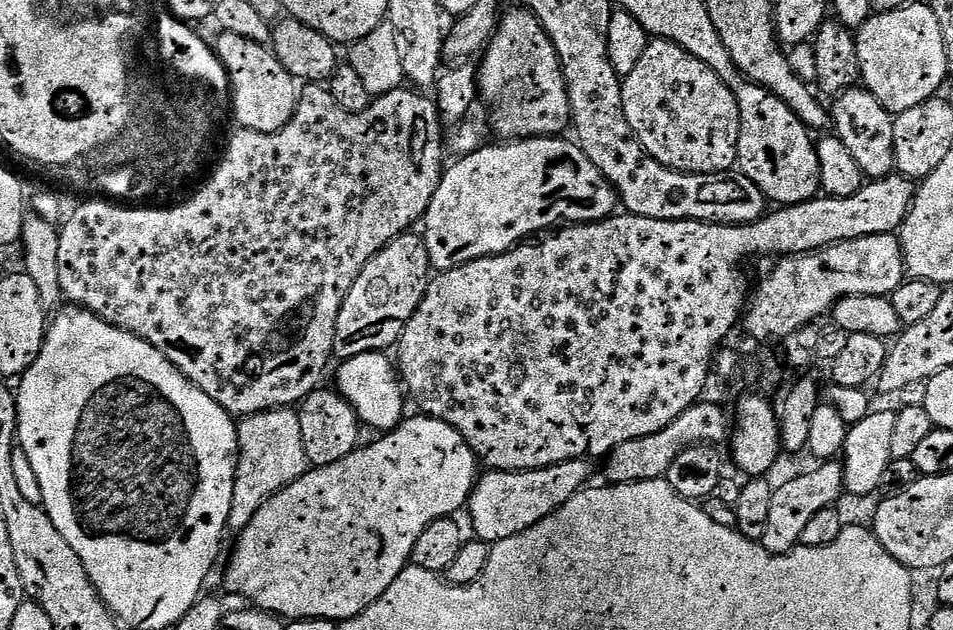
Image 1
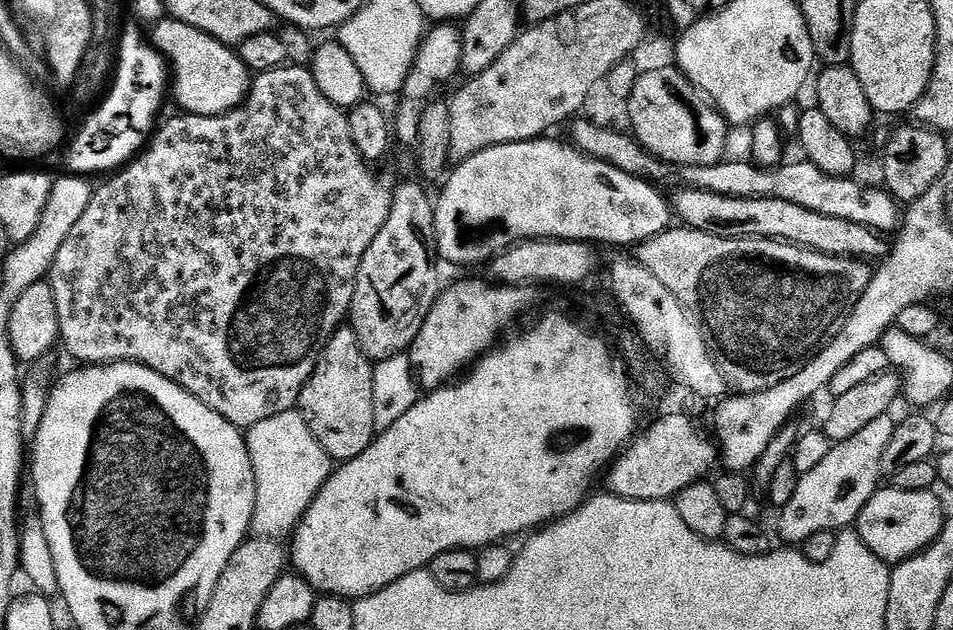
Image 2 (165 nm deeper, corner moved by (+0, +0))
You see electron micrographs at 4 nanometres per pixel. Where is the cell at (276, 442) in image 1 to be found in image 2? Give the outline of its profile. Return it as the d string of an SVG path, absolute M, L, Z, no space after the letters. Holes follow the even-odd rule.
M296 410L274 414L274 418L266 418L253 428L247 429L246 443L248 460L252 464L252 481L256 483L256 501L254 502L251 531L260 538L283 537L283 532L287 533L304 515L320 485L332 475L334 462L326 454L326 450L318 446L318 438L314 438L310 426L306 426L303 416Z

